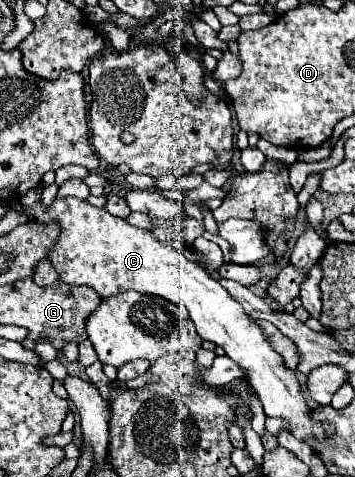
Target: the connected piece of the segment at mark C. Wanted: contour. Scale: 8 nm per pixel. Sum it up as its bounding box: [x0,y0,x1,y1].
[26,197,328,443]

